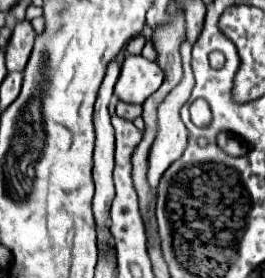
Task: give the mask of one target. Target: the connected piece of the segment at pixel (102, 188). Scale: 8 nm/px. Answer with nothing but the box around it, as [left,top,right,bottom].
[93,61,121,255]

